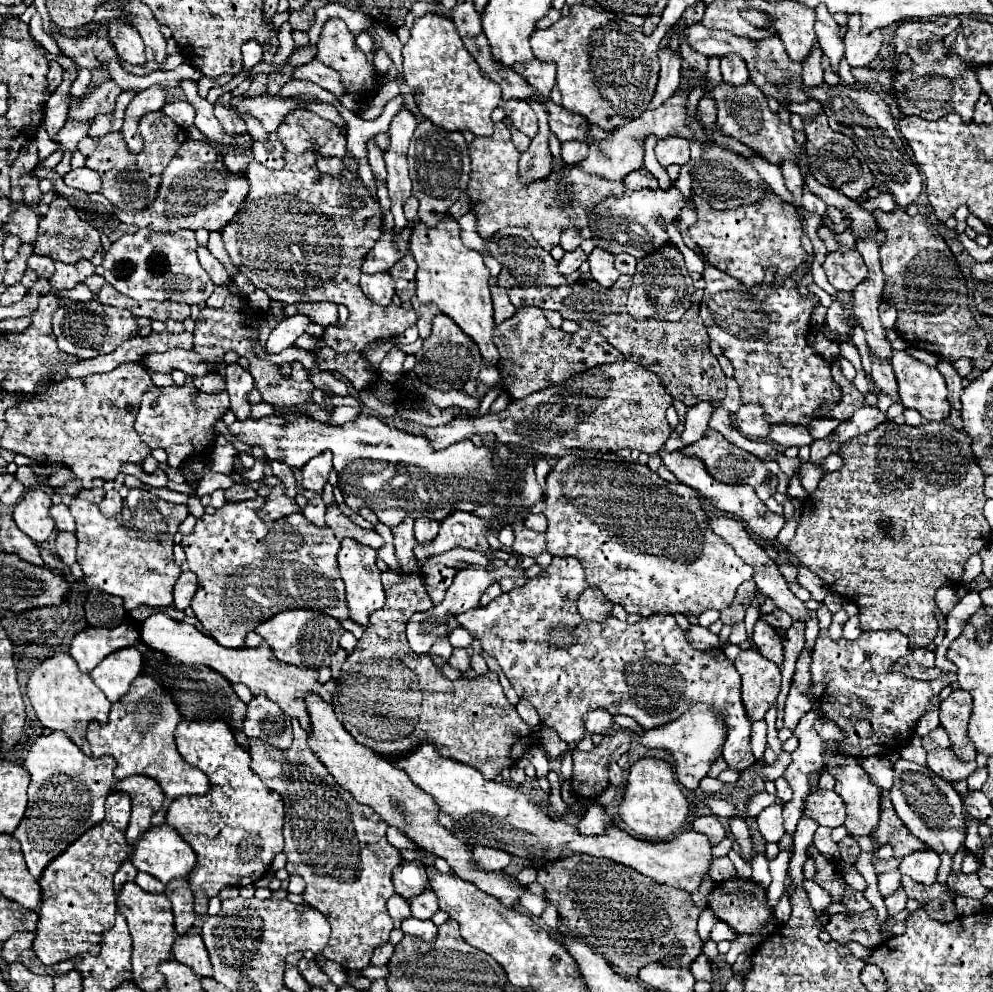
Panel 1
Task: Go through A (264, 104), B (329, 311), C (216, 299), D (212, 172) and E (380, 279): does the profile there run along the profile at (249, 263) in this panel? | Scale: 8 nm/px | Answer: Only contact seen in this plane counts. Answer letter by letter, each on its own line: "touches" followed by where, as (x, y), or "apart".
A: touches (286, 115)
B: touches (317, 300)
C: apart
D: touches (249, 187)
E: touches (367, 296)

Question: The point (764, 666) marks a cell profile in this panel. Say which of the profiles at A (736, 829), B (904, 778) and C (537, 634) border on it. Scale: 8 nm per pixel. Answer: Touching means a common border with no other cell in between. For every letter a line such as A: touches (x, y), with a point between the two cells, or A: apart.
A: apart
B: apart
C: touches (740, 687)

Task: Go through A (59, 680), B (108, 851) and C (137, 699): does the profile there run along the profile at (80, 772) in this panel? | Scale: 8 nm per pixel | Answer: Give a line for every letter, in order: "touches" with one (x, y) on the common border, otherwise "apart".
A: touches (71, 741)
B: touches (78, 837)
C: touches (111, 757)

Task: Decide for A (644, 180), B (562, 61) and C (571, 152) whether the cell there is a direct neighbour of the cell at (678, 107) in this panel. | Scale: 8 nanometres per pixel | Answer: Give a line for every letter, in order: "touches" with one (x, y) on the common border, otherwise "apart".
A: touches (632, 171)
B: touches (629, 120)
C: touches (586, 156)

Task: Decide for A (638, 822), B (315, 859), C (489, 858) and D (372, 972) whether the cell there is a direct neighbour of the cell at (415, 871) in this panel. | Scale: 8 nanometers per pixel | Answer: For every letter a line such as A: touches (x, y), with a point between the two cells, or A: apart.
A: apart
B: touches (391, 876)
C: apart
D: apart

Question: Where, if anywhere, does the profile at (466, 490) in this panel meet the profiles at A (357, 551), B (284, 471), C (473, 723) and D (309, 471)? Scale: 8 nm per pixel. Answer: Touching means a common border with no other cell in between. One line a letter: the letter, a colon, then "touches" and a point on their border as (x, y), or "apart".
A: apart
B: touches (282, 462)
C: touches (403, 520)
D: touches (317, 455)

